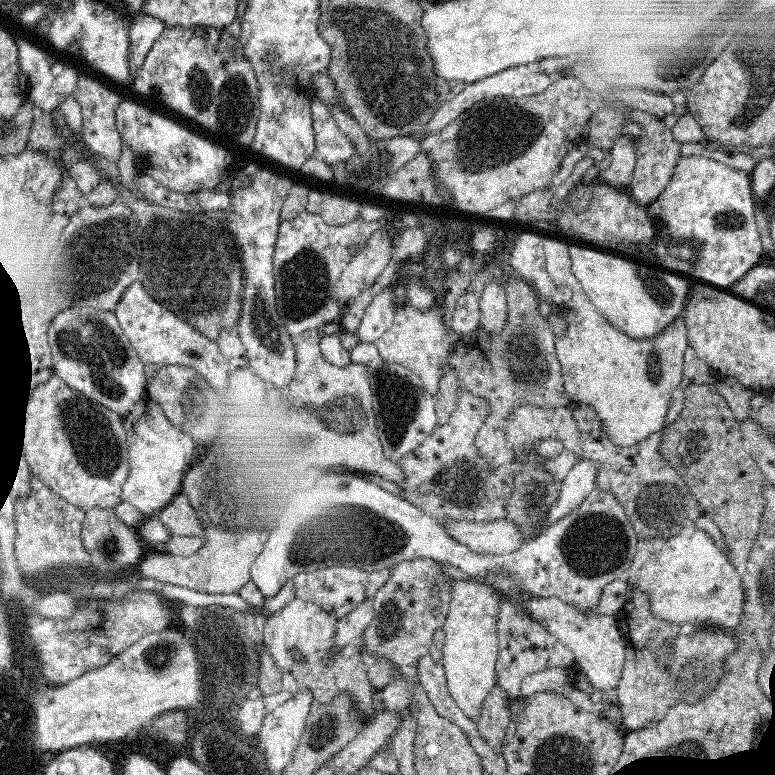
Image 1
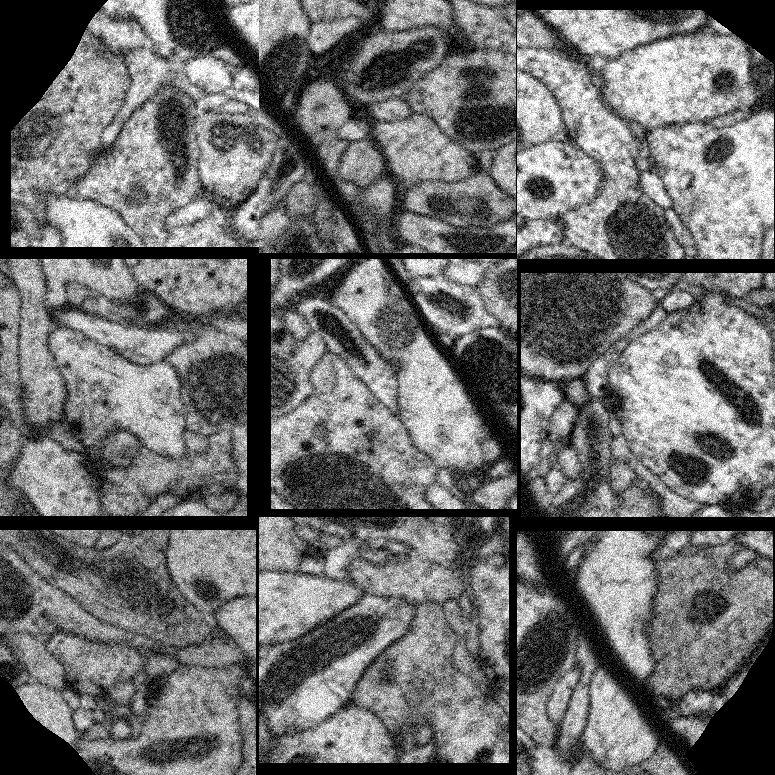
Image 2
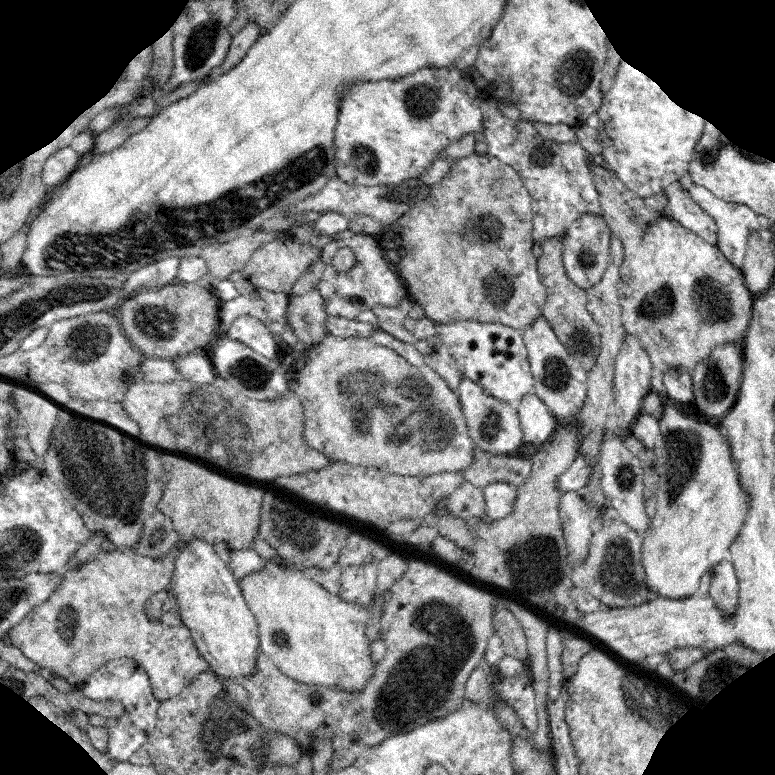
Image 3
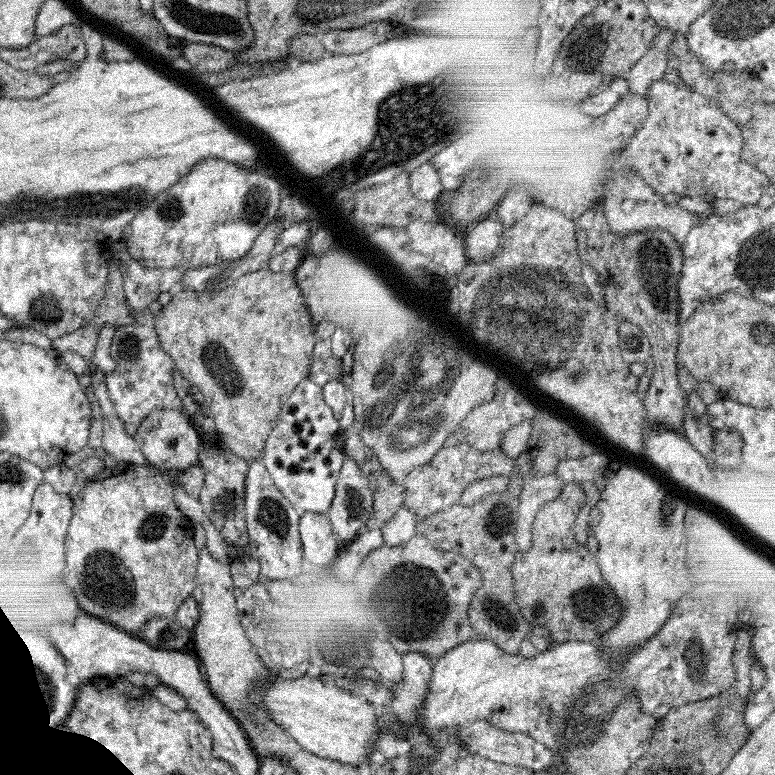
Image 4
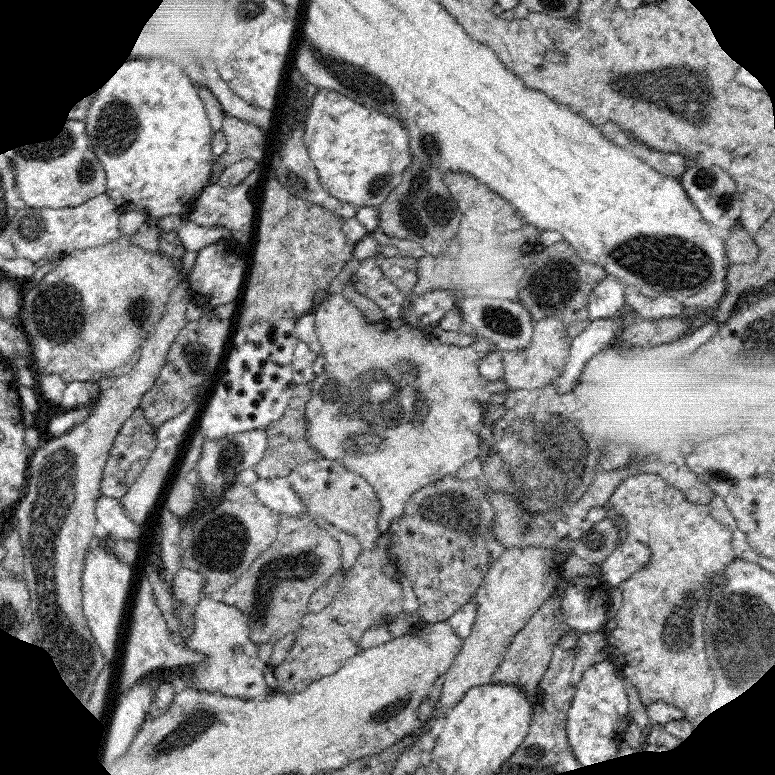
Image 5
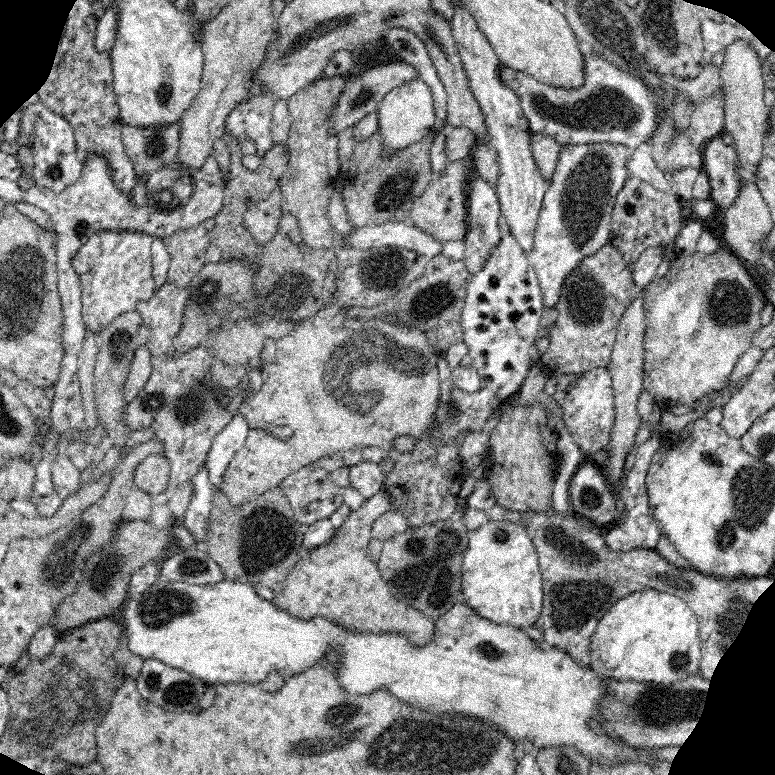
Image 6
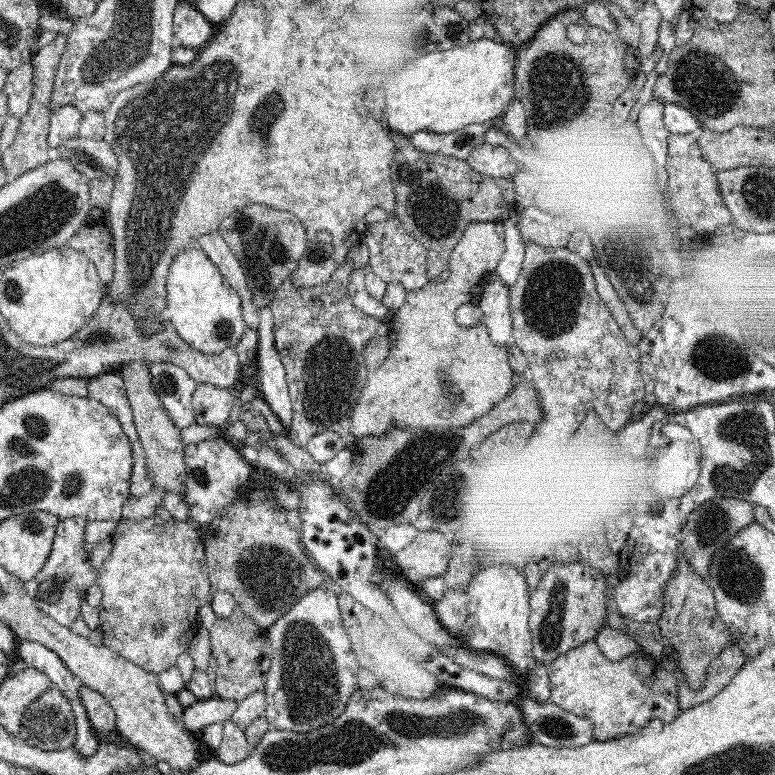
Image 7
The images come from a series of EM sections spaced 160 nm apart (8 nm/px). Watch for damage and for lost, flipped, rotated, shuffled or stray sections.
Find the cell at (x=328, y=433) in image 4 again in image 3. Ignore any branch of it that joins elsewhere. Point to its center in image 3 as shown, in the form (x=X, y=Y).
(x=494, y=355)

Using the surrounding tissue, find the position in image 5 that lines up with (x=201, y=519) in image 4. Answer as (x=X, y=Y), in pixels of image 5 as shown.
(x=176, y=330)

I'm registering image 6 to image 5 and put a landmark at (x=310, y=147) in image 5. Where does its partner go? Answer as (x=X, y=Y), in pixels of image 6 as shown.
(x=536, y=581)

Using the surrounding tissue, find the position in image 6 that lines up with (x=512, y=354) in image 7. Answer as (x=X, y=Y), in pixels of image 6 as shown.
(x=262, y=359)

